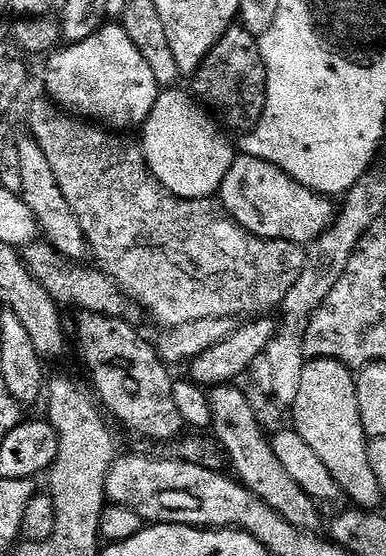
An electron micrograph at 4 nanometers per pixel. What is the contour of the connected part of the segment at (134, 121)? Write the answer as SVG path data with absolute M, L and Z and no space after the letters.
M105 25L94 37L86 37L86 41L78 41L61 46L47 56L48 64L44 67L44 87L47 98L57 107L76 117L83 117L93 124L105 129L115 129L117 132L127 132L127 127L143 128L144 122L156 104L156 98L161 88L154 81L154 72L142 58L142 53L134 46L134 41L126 37L124 28L119 25Z

